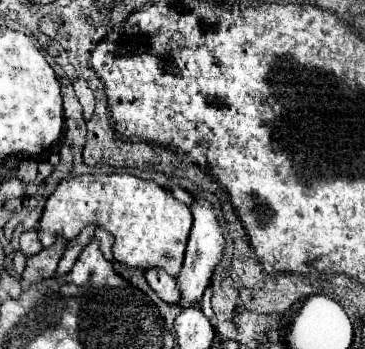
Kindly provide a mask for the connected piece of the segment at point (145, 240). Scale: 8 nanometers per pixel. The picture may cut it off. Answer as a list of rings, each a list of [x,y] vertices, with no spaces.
[[[84,174],[62,180],[46,200],[44,214],[38,224],[38,238],[42,246],[52,246],[58,236],[70,242],[92,222],[114,236],[112,254],[116,262],[138,270],[160,268],[178,276],[192,228],[192,214],[188,206],[178,202],[156,182],[142,180],[132,174]]]

